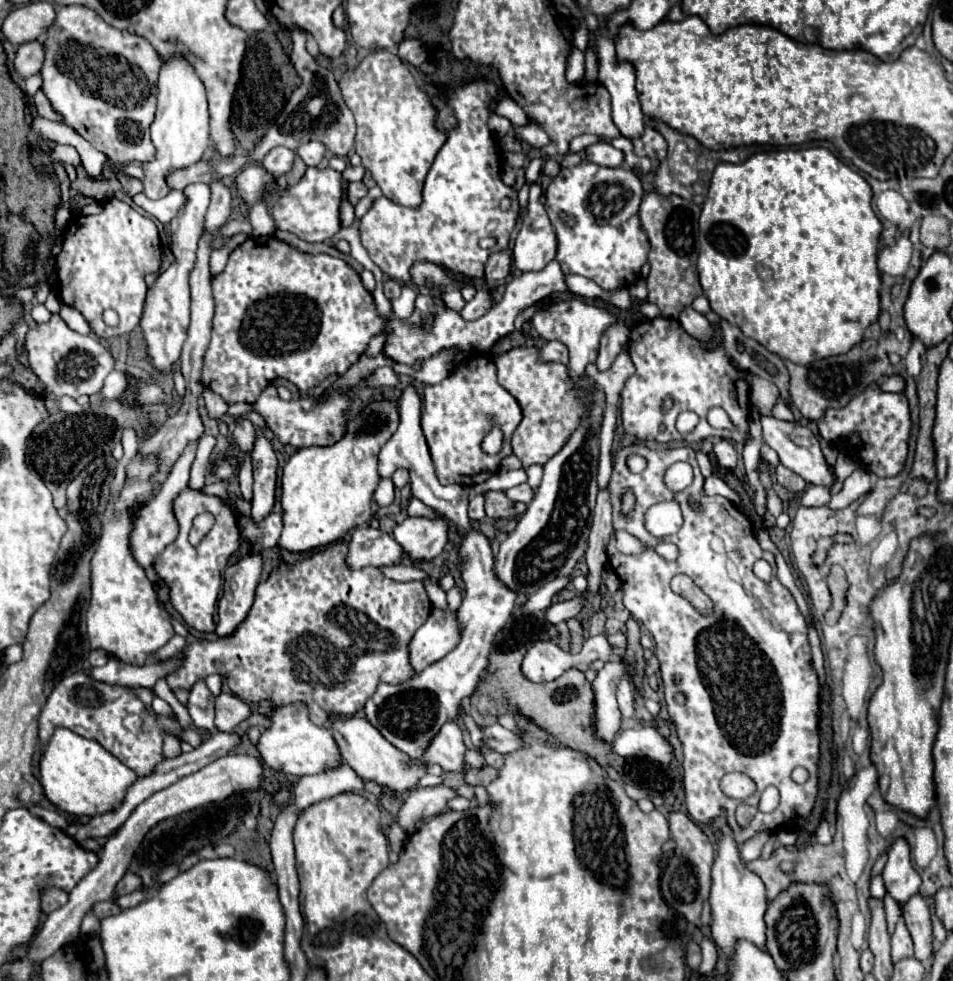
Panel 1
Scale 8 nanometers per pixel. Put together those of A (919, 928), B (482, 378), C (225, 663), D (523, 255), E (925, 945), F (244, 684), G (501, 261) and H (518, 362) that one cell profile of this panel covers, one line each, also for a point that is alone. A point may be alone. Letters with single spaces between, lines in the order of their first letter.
A E
B
C F
D
G
H

